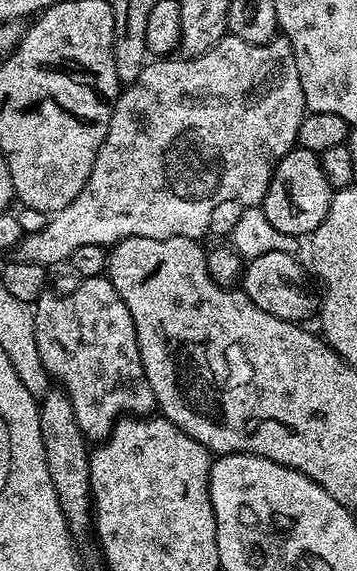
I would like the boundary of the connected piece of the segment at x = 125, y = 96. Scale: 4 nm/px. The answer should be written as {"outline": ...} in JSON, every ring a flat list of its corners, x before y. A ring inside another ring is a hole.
{"outline":[[222,36,210,50,206,50,194,57,174,56,169,60,150,60,145,63,141,70,134,74,130,87,112,102,110,120,105,123,106,135,101,135,96,149,89,163,90,175,86,183,78,190,78,195,67,204,63,210,58,210,50,218,50,223,41,230,35,229,27,233,26,238,17,243,17,257,25,262,41,262,50,264,53,258,62,257,69,259,71,251,86,246,95,247,98,242,113,244,120,238,167,238,173,234,179,234,185,238,194,238,194,226,207,221,208,211,215,196,229,196,241,202,243,207,257,206,266,195,266,189,270,183,270,174,274,170,274,164,282,155,289,150,295,149,298,141,298,129,300,120,308,113,304,90,300,88,300,74,296,72,296,60,292,52,292,44,288,39,275,36,270,42,264,44,245,43,244,40,231,36]]}

